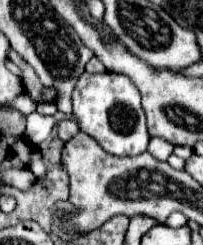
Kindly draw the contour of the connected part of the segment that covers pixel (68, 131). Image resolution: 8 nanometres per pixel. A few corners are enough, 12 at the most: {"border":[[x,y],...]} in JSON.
{"border":[[70,118],[58,122],[58,136],[68,142],[78,124]]}

